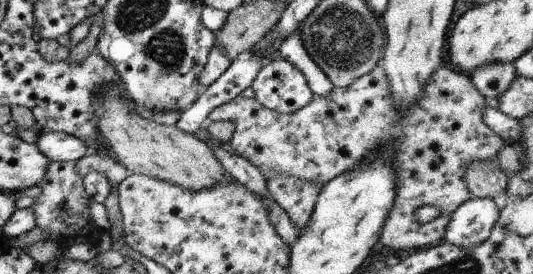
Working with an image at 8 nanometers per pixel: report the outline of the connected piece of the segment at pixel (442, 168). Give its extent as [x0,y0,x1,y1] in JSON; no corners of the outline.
[208,62,505,255]

